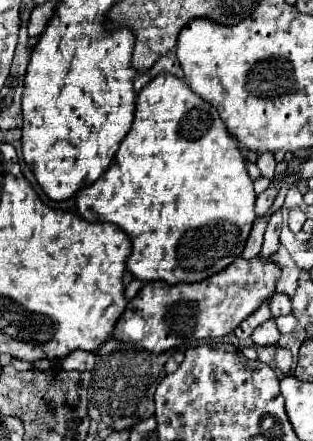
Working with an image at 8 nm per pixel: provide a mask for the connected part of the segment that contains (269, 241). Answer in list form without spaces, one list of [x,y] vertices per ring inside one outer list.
[[[276,210],[268,222],[268,228],[266,228],[266,234],[264,234],[264,246],[262,246],[262,254],[264,258],[272,256],[278,248],[278,238],[280,238],[280,228],[282,228],[282,212]]]

